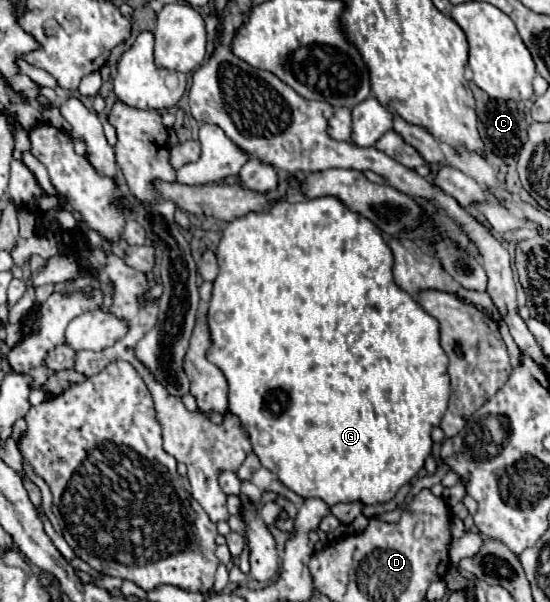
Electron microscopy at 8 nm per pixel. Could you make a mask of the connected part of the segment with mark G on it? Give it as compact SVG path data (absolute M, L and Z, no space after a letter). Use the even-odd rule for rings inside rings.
M319 197L299 203L277 201L267 213L247 213L223 225L223 235L217 245L217 263L219 275L213 283L213 297L209 301L209 331L213 341L207 359L223 371L229 383L229 411L241 417L241 425L247 429L253 453L259 457L261 465L275 473L293 493L303 499L319 497L331 507L351 501L361 501L365 505L391 501L395 493L423 469L431 453L431 429L441 423L447 411L449 375L447 355L439 345L439 323L423 311L409 293L393 283L393 253L383 241L381 231L359 213L347 209L337 197ZM275 315L279 319L277 323L271 321Z

